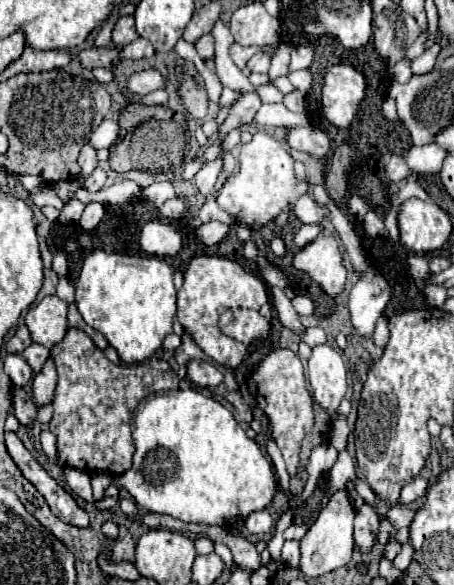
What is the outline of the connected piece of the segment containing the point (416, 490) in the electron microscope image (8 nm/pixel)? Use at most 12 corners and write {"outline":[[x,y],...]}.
{"outline":[[416,477],[400,493],[400,505],[424,497],[428,479]]}

